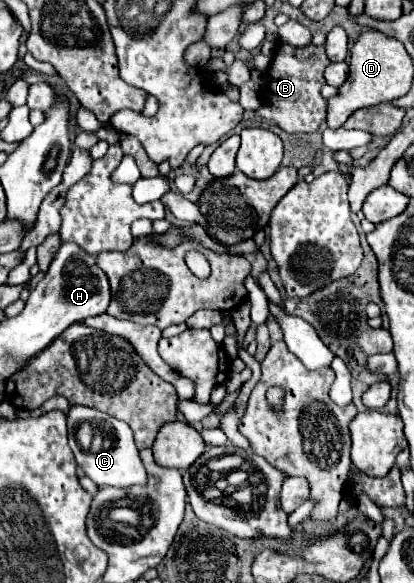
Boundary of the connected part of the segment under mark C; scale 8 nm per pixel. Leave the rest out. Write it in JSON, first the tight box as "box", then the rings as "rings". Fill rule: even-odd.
{"box":[66,405,146,487],"rings":[[[72,405],[68,409],[66,423],[68,423],[70,449],[76,457],[76,463],[96,485],[112,485],[112,487],[130,487],[134,483],[146,485],[146,469],[140,461],[132,429],[128,427],[128,423],[82,405]],[[82,437],[84,439],[92,437],[92,439],[90,443],[82,443]]]}

